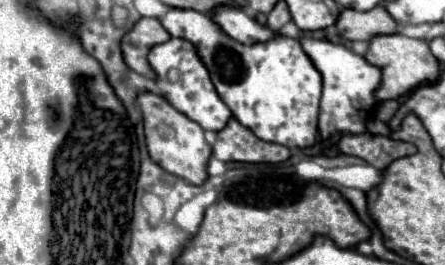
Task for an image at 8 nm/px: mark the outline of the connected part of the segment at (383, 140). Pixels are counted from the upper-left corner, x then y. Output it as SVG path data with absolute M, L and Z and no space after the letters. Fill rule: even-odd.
M359 133L359 135L343 135L339 141L339 149L345 155L355 155L365 159L369 165L381 169L387 165L391 157L391 141L383 135L371 135L371 133Z

